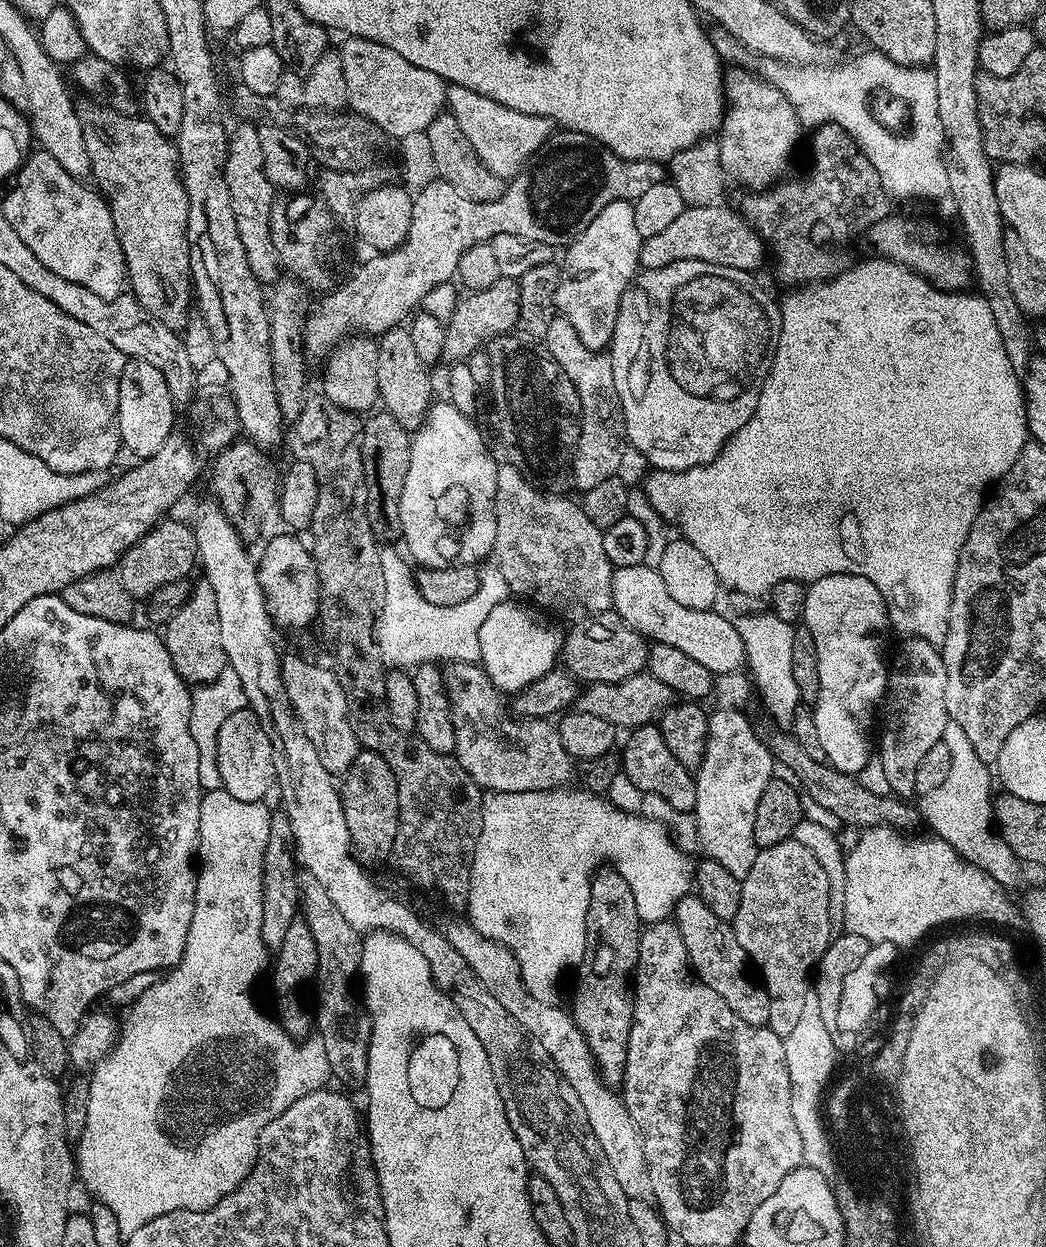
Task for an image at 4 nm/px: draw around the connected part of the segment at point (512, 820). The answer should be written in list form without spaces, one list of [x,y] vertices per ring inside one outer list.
[[[571,787],[551,788],[541,792],[488,792],[484,796],[484,805],[480,815],[480,836],[476,839],[476,846],[472,850],[472,873],[470,874],[470,886],[468,887],[468,902],[466,905],[467,919],[471,920],[479,932],[486,938],[496,940],[504,944],[514,954],[514,958],[520,967],[520,977],[524,980],[526,990],[538,998],[538,1002],[547,1004],[557,1003],[560,996],[560,975],[580,963],[584,957],[584,948],[588,944],[588,927],[586,926],[586,914],[590,906],[590,888],[592,878],[597,868],[605,864],[618,870],[626,882],[630,882],[630,890],[634,890],[634,902],[638,906],[638,914],[641,921],[655,922],[669,919],[676,911],[677,902],[683,896],[689,895],[694,888],[694,868],[684,857],[684,852],[668,837],[668,832],[656,820],[648,816],[635,816],[632,812],[623,812],[616,804],[611,804],[603,795],[579,790],[571,792]]]

